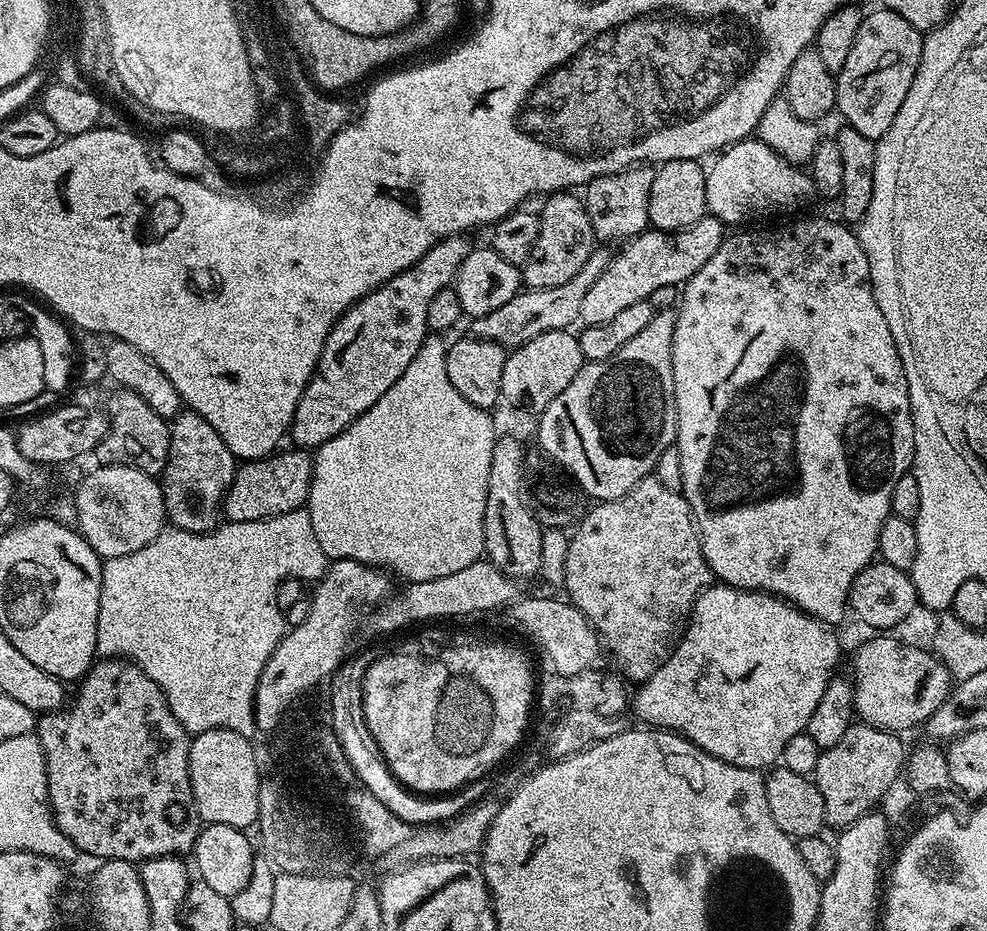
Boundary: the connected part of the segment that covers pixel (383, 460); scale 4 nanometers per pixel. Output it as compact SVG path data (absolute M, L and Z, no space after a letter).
M430 334L424 339L424 344L414 354L414 362L406 366L402 378L370 406L357 420L342 434L330 438L312 456L312 481L306 511L310 514L310 522L314 525L314 535L318 537L318 546L328 556L329 561L353 560L368 564L372 568L387 570L393 577L401 576L404 582L417 584L430 582L434 578L442 578L446 574L458 574L458 570L466 570L475 560L485 555L484 550L484 515L486 514L486 490L490 478L490 458L494 454L494 446L498 439L498 431L492 425L493 413L487 408L474 406L474 402L466 402L458 390L454 390L454 382L446 374L446 354L448 344L445 337L440 334Z

